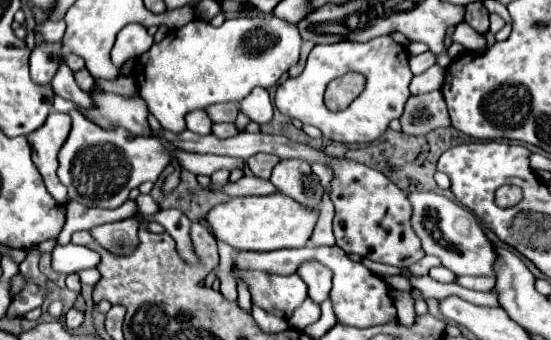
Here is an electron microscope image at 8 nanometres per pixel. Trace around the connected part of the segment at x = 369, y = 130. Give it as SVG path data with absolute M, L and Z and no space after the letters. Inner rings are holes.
M392 37L372 39L368 43L340 41L332 45L316 45L308 55L304 71L298 77L288 77L278 85L274 99L276 107L290 119L318 127L326 139L340 143L370 143L378 139L388 129L388 123L398 119L404 111L404 103L410 97L408 87L414 77L408 59L408 49L398 45ZM348 71L366 75L366 89L344 111L330 111L324 105L324 91L332 79L338 79Z

